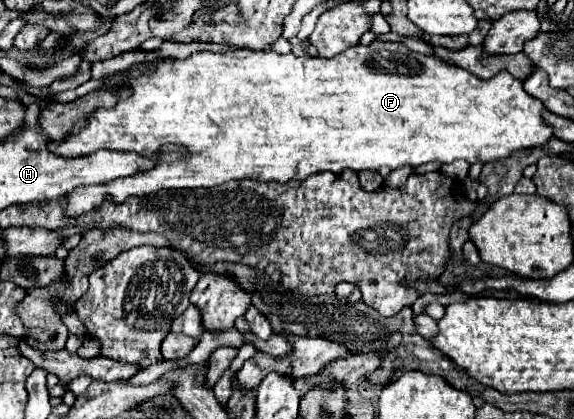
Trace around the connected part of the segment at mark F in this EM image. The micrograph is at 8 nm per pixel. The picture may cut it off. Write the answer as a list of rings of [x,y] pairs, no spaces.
[[[375,39],[371,45],[355,45],[349,47],[347,51],[331,57],[331,59],[323,59],[323,57],[297,57],[293,53],[289,55],[279,55],[275,51],[243,51],[243,49],[235,49],[235,51],[225,51],[225,53],[213,53],[213,51],[197,51],[193,55],[189,55],[187,59],[155,59],[151,61],[153,71],[147,75],[139,75],[139,77],[125,77],[127,73],[123,71],[115,81],[107,81],[107,91],[115,91],[117,87],[131,87],[131,97],[121,99],[115,103],[115,107],[105,109],[99,107],[91,113],[91,117],[87,117],[87,125],[85,127],[75,127],[71,129],[71,133],[63,139],[63,141],[51,141],[47,145],[47,149],[59,157],[83,157],[83,155],[91,155],[99,149],[109,149],[109,151],[133,151],[137,155],[143,157],[153,157],[161,151],[163,145],[181,145],[185,147],[185,155],[179,155],[175,151],[167,151],[163,153],[163,157],[155,163],[153,169],[145,171],[145,173],[135,173],[123,179],[115,179],[103,185],[95,185],[95,187],[79,187],[75,191],[71,191],[65,199],[65,217],[79,217],[87,211],[99,209],[105,201],[113,201],[113,203],[123,203],[127,197],[145,197],[151,193],[157,193],[161,189],[195,189],[195,187],[215,187],[221,183],[227,183],[231,179],[259,179],[259,181],[279,181],[279,183],[287,183],[287,181],[303,181],[307,175],[311,173],[319,173],[319,171],[331,171],[331,173],[341,173],[343,169],[353,169],[353,171],[365,171],[365,169],[379,169],[383,165],[387,165],[389,169],[399,169],[403,165],[423,165],[429,161],[441,161],[441,163],[453,163],[457,159],[465,159],[469,163],[477,163],[477,161],[495,161],[495,159],[505,159],[511,153],[519,151],[519,149],[529,149],[529,147],[541,147],[545,145],[551,135],[553,129],[543,121],[541,113],[545,109],[545,105],[531,97],[525,89],[523,83],[519,79],[513,79],[511,73],[497,73],[495,77],[483,81],[475,75],[471,75],[469,71],[465,71],[463,67],[455,67],[455,65],[447,65],[443,61],[439,61],[437,57],[425,57],[425,55],[417,55],[415,51],[409,51],[403,43],[393,43],[393,41],[379,41]]]

